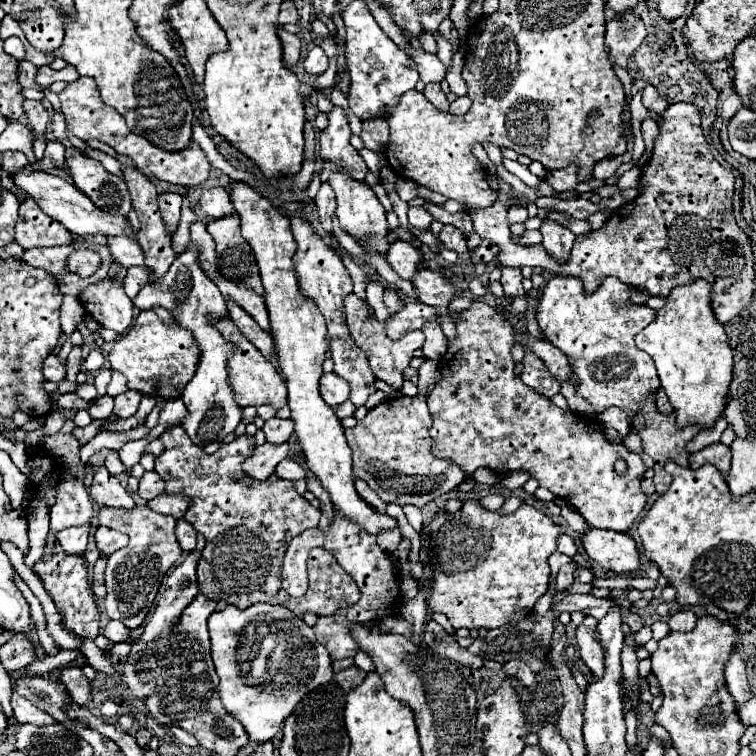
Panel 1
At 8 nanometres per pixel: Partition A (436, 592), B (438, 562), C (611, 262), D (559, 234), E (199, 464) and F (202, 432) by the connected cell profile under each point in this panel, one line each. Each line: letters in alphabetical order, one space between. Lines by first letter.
A B
C
D
E
F

